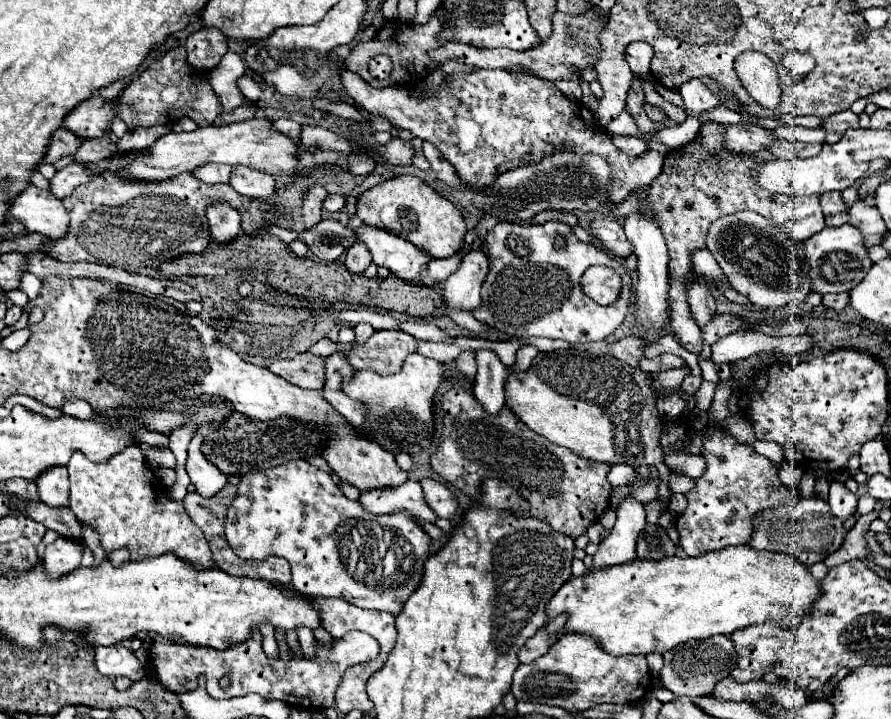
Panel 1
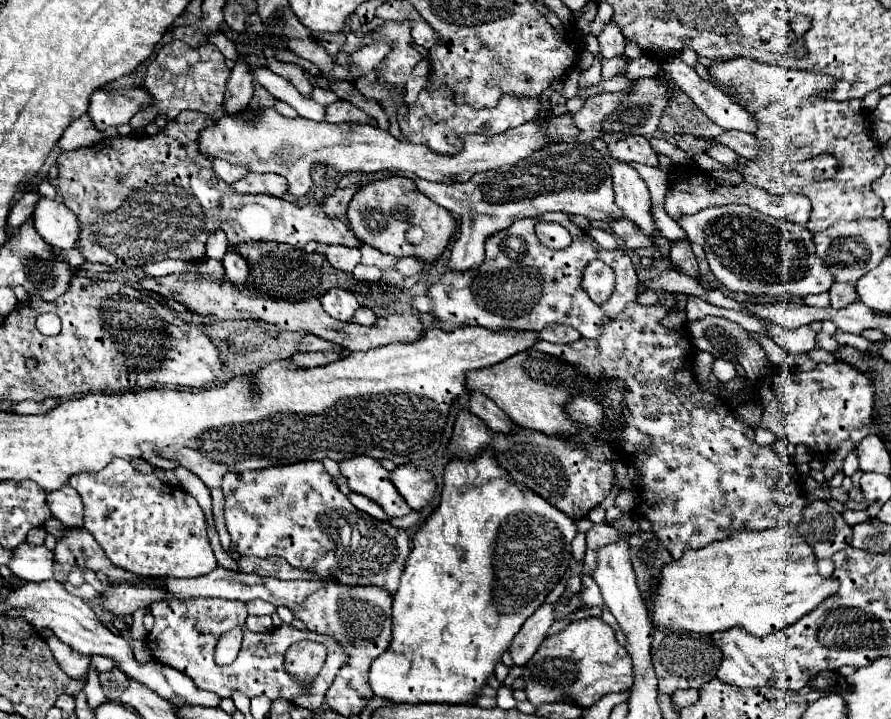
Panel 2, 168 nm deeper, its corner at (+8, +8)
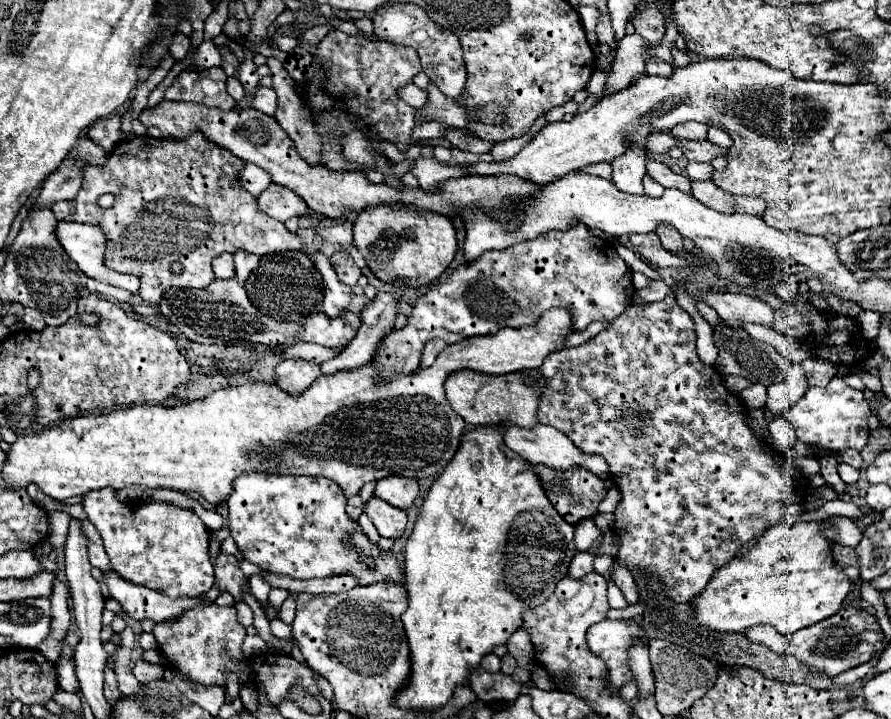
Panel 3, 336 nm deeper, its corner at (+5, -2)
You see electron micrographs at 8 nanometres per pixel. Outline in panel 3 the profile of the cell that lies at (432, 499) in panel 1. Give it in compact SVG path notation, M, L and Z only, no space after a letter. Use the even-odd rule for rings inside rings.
M387 476L377 482L373 496L377 496L377 498L385 500L387 504L393 504L401 510L407 510L409 506L413 506L417 492L419 492L419 484L415 480L403 478L403 476Z

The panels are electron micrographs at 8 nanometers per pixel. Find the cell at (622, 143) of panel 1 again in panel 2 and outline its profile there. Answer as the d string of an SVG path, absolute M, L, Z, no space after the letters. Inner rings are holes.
M630 136L616 144L610 144L610 154L622 162L640 162L646 166L658 166L658 156L650 148L650 142L644 136Z

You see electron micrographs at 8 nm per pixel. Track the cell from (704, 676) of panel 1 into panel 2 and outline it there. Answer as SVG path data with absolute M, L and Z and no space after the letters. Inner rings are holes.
M654 632L652 640L652 664L658 678L658 690L662 694L674 694L680 688L702 688L702 684L716 678L722 662L720 646L706 634L692 632Z

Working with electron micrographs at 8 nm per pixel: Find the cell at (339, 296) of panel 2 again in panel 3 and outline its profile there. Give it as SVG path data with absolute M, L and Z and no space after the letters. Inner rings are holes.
M313 252L311 262L321 272L323 286L325 286L323 312L329 316L339 316L339 312L349 308L349 304L351 304L351 288L337 280L333 266L329 264L329 258L323 252Z

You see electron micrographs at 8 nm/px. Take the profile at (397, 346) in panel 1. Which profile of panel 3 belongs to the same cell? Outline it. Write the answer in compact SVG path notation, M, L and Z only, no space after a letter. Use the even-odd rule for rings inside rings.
M283 360L275 368L275 384L291 396L305 392L315 378L319 378L319 366L307 360Z

